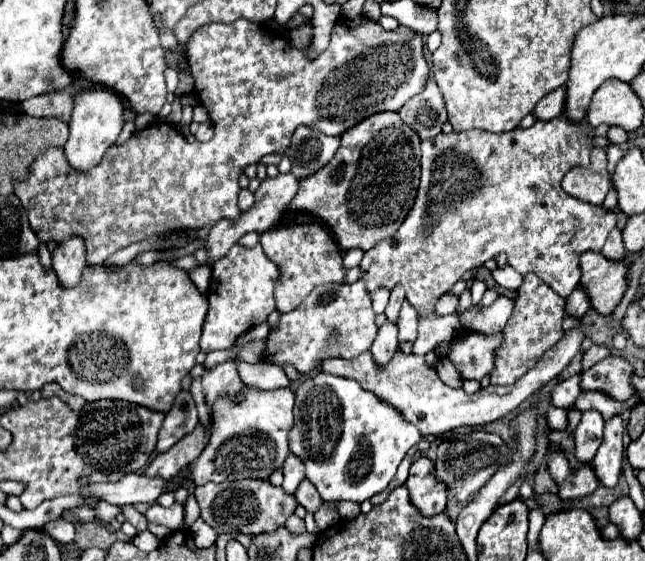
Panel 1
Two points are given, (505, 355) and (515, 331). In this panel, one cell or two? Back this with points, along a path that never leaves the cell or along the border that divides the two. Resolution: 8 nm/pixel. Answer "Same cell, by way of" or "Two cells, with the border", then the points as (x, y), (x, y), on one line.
Same cell, by way of (508, 343)

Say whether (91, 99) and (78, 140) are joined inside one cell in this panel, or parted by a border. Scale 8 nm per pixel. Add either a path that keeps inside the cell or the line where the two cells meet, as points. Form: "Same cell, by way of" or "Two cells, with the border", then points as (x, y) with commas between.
Same cell, by way of (77, 120)

